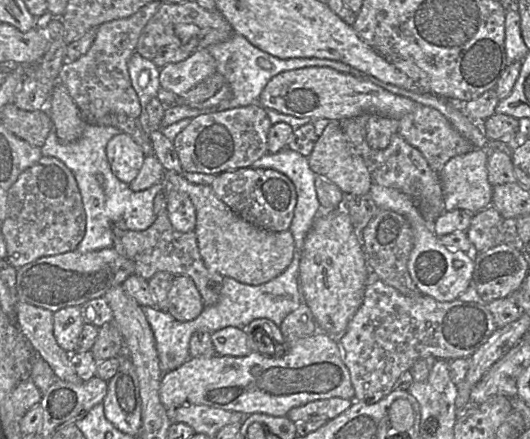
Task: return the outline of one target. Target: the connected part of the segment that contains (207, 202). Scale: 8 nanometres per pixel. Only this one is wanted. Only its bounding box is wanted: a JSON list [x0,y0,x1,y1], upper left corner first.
[164,171,295,285]

